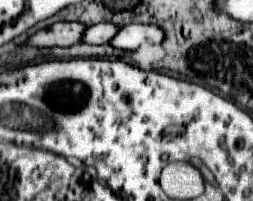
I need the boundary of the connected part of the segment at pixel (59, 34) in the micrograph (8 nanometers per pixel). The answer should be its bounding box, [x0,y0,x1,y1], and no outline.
[27,22,85,48]

